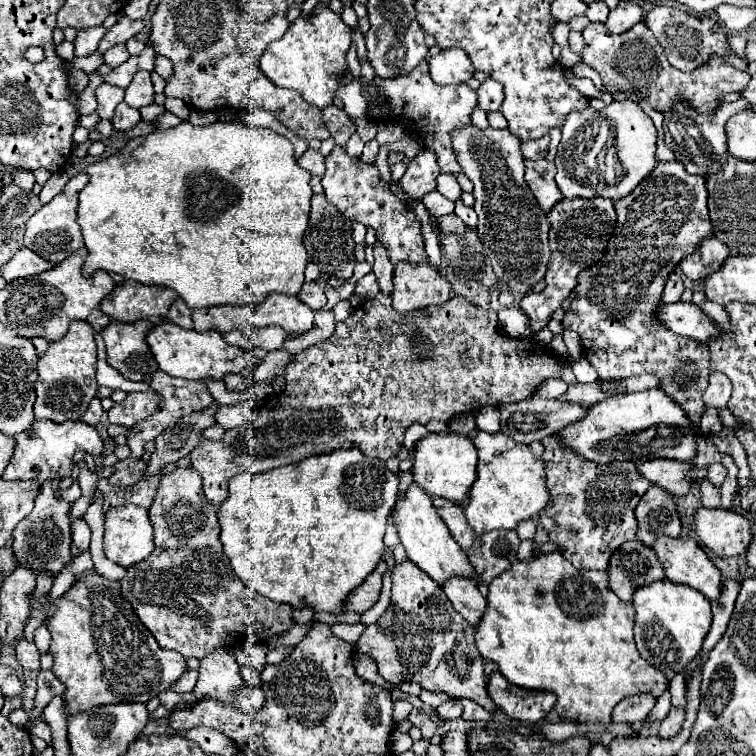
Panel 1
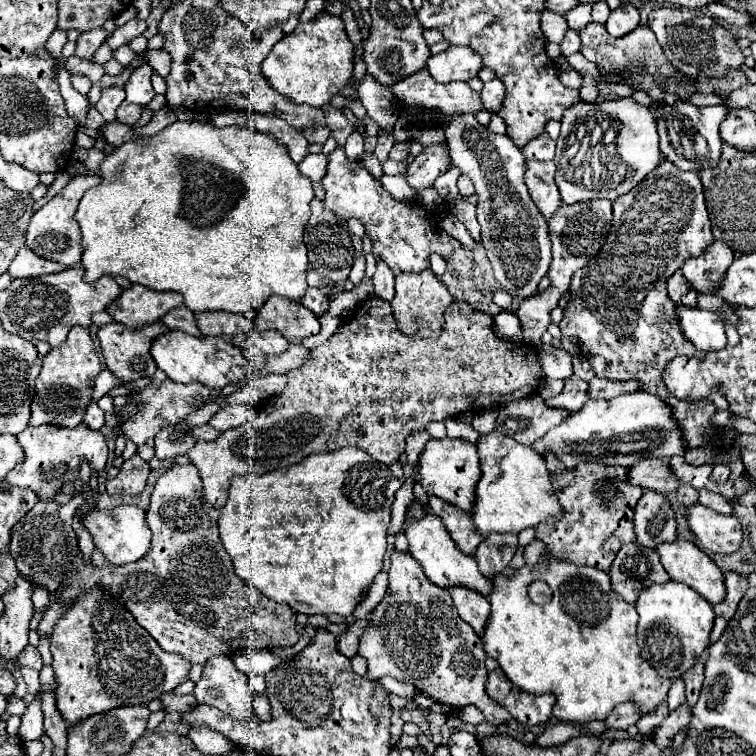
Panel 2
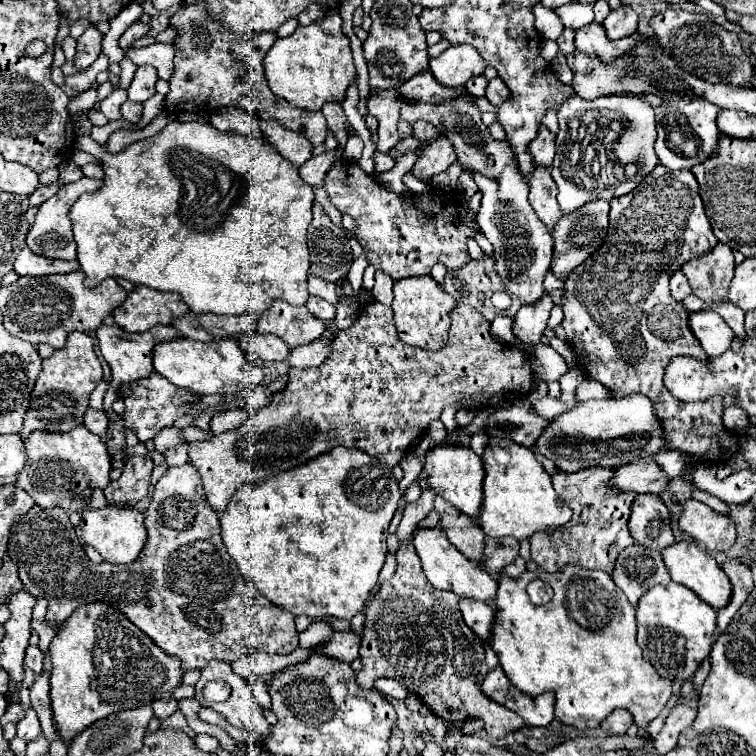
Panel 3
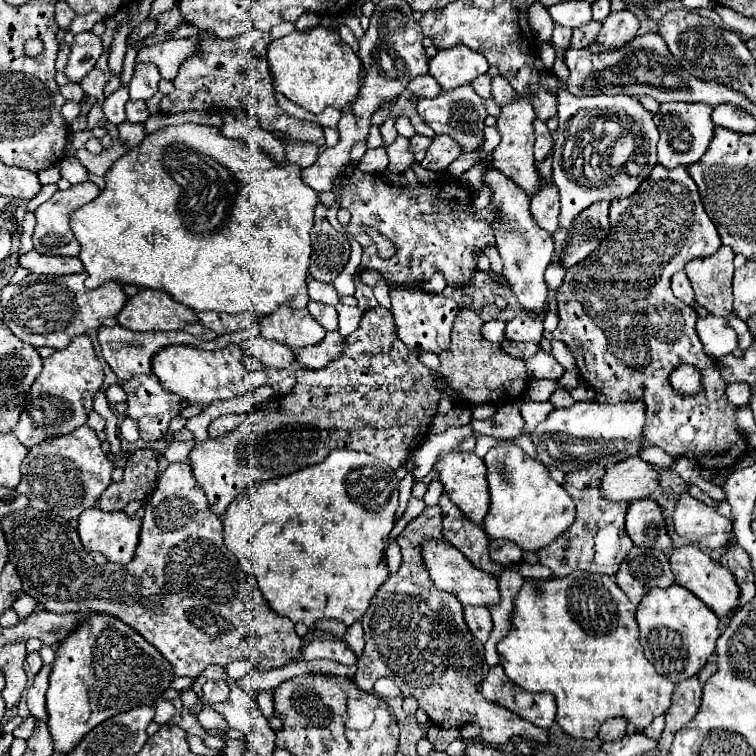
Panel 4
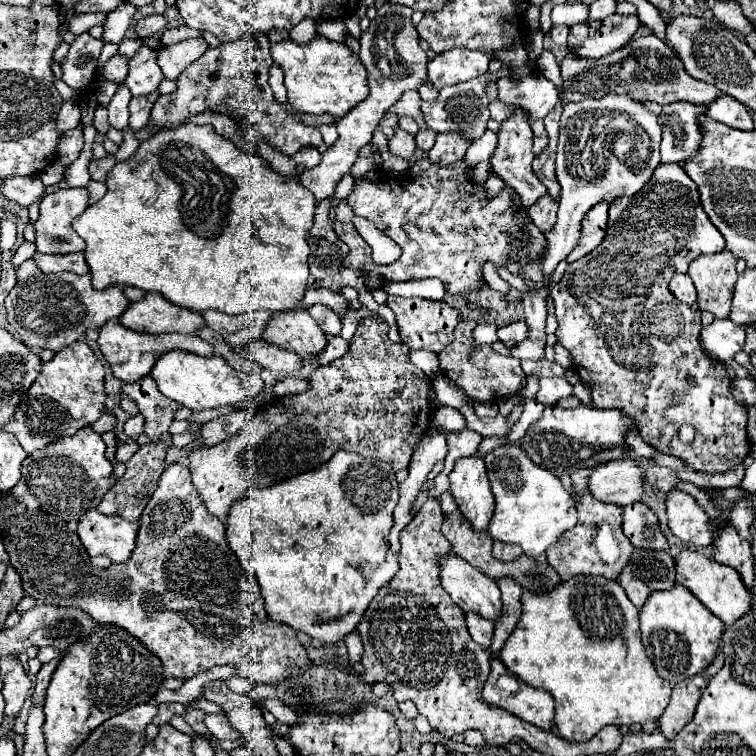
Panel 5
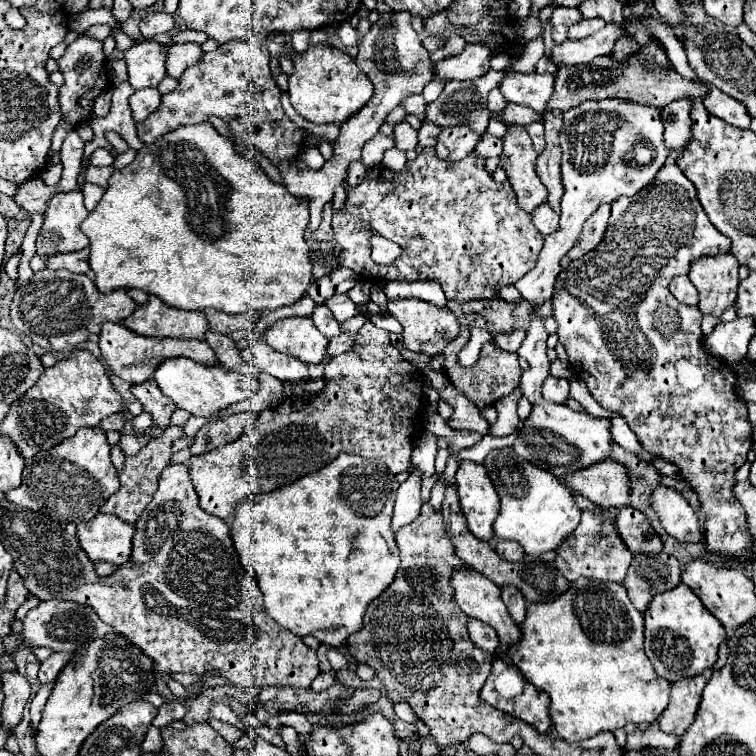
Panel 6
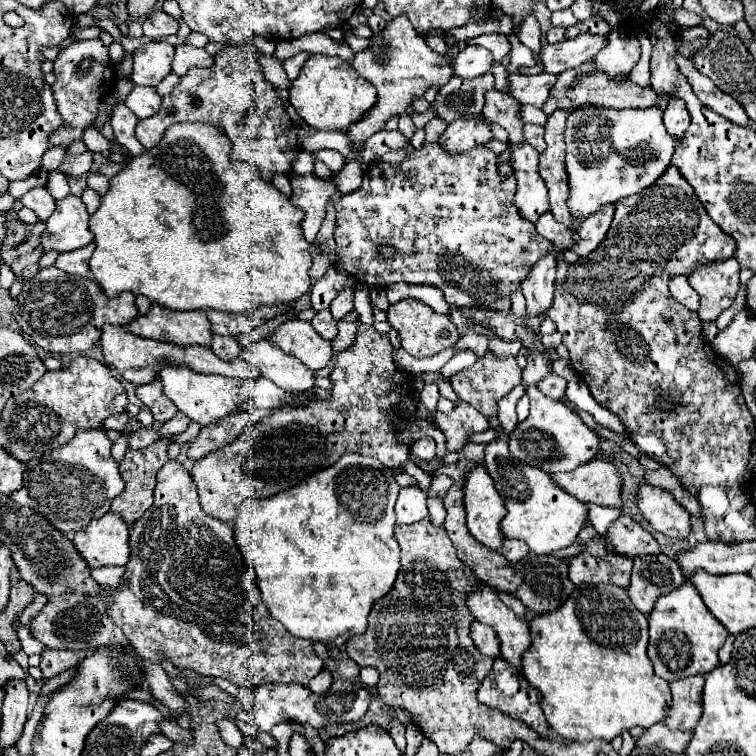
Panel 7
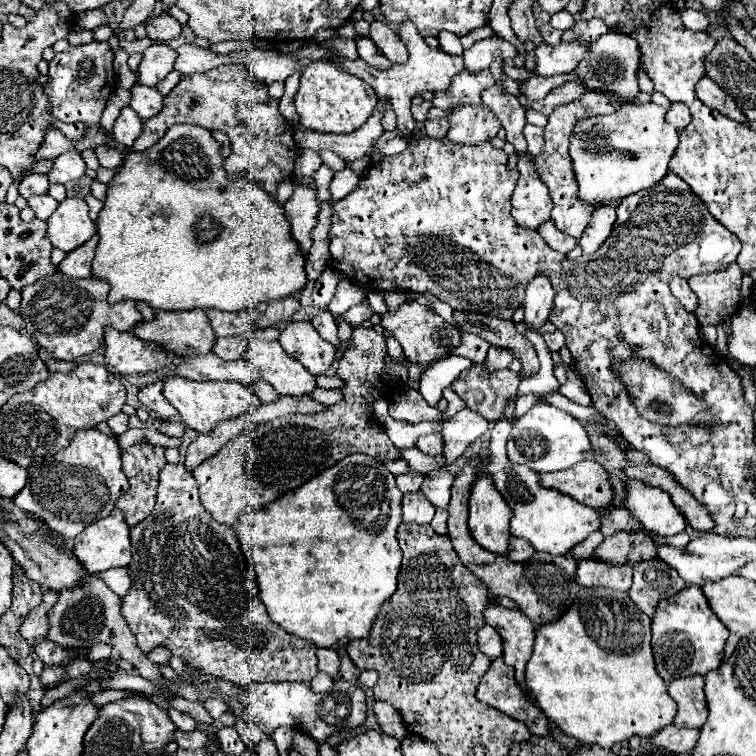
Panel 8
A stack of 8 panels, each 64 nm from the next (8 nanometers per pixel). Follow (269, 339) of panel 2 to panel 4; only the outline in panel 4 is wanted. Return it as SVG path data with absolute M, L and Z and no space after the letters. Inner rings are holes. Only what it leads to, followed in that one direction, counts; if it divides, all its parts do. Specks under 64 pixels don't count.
M262 336L250 338L250 340L242 342L240 346L244 350L244 356L252 356L258 362L262 362L264 366L270 366L270 368L276 368L276 370L290 368L294 358L296 358L294 352L288 346L284 346L276 340L266 340Z

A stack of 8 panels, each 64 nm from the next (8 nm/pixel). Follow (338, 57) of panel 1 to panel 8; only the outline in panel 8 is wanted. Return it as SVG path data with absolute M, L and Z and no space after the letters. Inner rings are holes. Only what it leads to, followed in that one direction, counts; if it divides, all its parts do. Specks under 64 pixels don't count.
M312 62L300 76L300 90L294 104L304 128L324 134L346 134L358 130L370 118L378 96L370 84L346 74L336 62Z

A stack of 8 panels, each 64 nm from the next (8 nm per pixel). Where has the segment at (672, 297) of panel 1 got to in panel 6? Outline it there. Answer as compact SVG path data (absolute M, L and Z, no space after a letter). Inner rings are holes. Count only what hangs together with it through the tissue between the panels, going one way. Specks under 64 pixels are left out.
M674 276L670 280L670 292L682 304L688 304L688 306L696 306L698 304L698 292L692 286L692 282L688 280L688 276Z

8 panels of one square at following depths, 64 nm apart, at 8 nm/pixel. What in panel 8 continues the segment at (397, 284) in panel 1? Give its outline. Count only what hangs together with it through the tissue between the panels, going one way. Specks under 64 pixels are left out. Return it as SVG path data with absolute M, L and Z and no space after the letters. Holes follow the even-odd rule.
M406 302L398 310L386 312L380 320L380 326L384 330L388 330L400 342L406 360L422 364L422 366L450 356L450 352L456 346L460 346L460 332L454 326L450 326L448 322L444 322L436 312L426 310L418 302Z

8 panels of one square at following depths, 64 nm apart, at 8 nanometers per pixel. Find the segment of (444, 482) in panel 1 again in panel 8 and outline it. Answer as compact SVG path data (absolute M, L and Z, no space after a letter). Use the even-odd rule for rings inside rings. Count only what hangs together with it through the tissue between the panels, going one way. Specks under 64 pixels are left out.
M482 474L474 486L472 486L472 496L470 496L470 518L468 518L468 528L474 536L474 540L496 554L506 554L508 552L508 520L512 518L512 510L496 492L492 480Z

